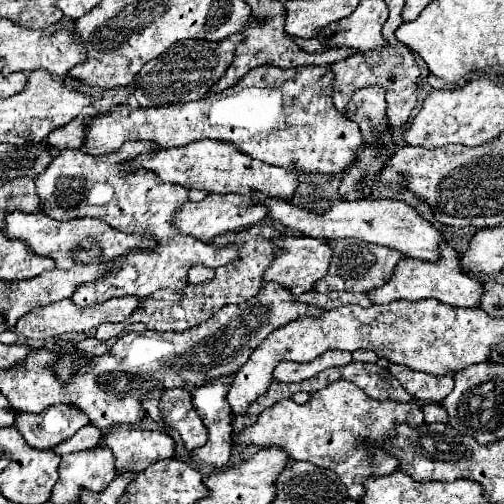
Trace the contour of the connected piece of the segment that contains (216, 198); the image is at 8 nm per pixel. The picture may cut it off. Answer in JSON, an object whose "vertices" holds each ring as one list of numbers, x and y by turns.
{"vertices":[[211,193,207,195,203,201,199,203,183,203,183,207,175,213,175,227,181,233,193,235,195,239,201,239,205,243,211,241,211,237,225,233,225,231,239,231,243,227,255,225,259,221,263,221,269,213,269,209,263,205,265,203,265,195,263,193,251,193,251,195,217,195]]}

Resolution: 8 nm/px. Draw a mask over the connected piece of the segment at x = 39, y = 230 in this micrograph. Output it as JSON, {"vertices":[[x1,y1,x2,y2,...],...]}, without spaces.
{"vertices":[[13,211,11,215,7,215,7,227,3,227,3,233,9,239,21,239,23,243,27,243,27,247,43,257,51,257,55,261,55,265,59,269,69,269,73,265,77,265,79,261,75,259,75,251,79,249,79,241,85,237,95,237,101,245,101,255,107,255,113,251,113,259,131,251,131,249,153,249,157,243,151,237,139,237,133,233,121,233,111,229,107,223,99,221,99,219,71,219,71,221,55,221,43,213,21,213,21,211]]}

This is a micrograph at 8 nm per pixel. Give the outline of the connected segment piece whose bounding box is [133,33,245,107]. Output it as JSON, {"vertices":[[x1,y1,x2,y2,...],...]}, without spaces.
{"vertices":[[231,35,225,41,181,41,169,47,163,55,149,61,133,83,133,95,143,107,159,107,169,103,187,103,203,99,205,93,225,75,235,59,235,47,245,39,245,35]]}

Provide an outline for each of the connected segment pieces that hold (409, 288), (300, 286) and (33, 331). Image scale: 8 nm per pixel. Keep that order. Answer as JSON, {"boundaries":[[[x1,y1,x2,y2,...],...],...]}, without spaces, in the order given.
{"boundaries":[[[441,245,441,257,437,261,415,261,415,259,401,259,391,275,391,279,377,289,369,291,371,303,385,305,397,299,409,299,409,301,421,301,421,299,437,299,441,303,453,305,453,307,479,307,483,295,483,285,475,281,473,277,459,271,459,259,453,249,447,245]],[[285,235,285,237,275,237,273,241,275,241,277,251,275,251,275,259,271,261,271,267,267,267,267,271,265,271,263,285,267,285,269,281,275,281,275,283,283,285,287,291,291,291,293,295,301,295,301,293,309,291,311,285,327,273,329,261,331,261,331,249,325,243,325,239]],[[119,297,119,299,111,299,99,305,91,305,91,307,77,307,71,299,61,299,59,303,37,307,31,313,23,315,23,319,19,319,19,323,15,325,15,333,31,343,49,343,55,337,69,333,69,331,75,331,75,333,89,331,89,329,99,327,101,323,123,323,139,307,141,307,141,297]]]}

